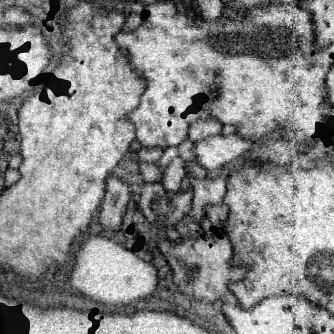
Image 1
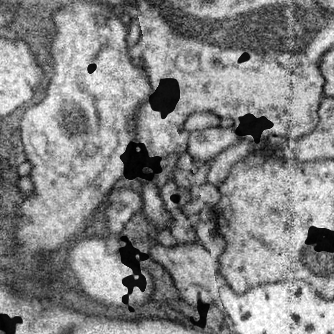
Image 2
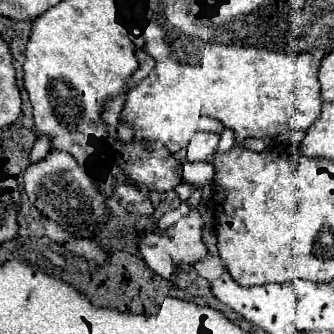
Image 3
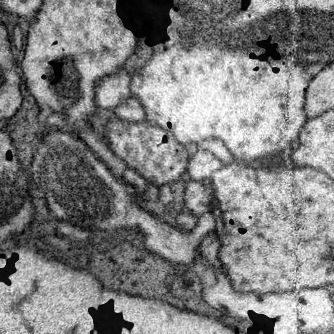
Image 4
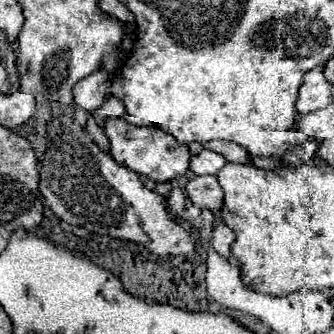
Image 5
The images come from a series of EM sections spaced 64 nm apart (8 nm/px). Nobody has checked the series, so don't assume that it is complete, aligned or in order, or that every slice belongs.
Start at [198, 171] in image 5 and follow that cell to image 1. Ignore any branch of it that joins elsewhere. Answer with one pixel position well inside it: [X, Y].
[217, 151]

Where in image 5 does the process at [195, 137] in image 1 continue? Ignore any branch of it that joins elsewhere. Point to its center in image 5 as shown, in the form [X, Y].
[231, 152]

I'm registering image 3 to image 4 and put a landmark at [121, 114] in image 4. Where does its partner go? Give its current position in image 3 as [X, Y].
[118, 128]

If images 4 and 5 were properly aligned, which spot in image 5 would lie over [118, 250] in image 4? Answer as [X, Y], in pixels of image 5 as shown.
[129, 253]

